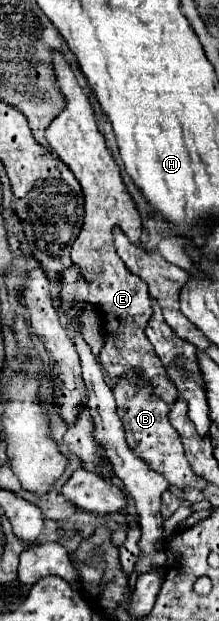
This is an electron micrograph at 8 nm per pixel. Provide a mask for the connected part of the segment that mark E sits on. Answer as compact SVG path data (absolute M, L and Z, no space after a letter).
M57 49L51 51L53 55L53 75L55 75L55 87L63 95L65 107L63 111L49 123L47 127L47 141L49 147L59 155L63 163L69 165L77 181L81 183L83 197L85 197L85 219L79 237L71 245L71 259L77 263L83 271L83 277L91 283L89 289L89 303L95 305L97 311L105 317L105 347L101 349L99 361L103 369L111 377L123 377L131 371L143 371L145 379L151 381L155 395L159 395L169 405L177 399L175 385L171 379L167 379L165 367L161 359L155 355L155 349L151 347L145 327L151 317L151 297L147 291L147 283L143 283L137 275L131 275L127 267L123 267L123 261L119 259L115 245L113 245L113 227L119 225L123 233L133 241L139 243L143 235L143 223L139 217L139 211L135 209L135 203L121 179L119 165L115 163L113 155L109 153L103 135L97 129L93 107L89 103L89 97L79 87L75 69L65 59L65 55Z

